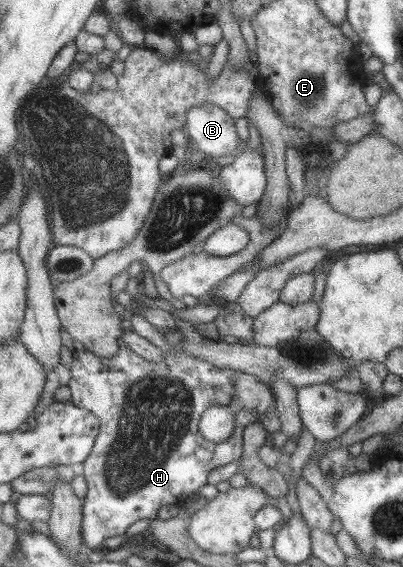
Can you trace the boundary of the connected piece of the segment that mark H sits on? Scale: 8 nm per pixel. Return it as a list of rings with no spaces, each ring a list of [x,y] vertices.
[[[177,328],[173,332],[167,332],[167,334],[162,334],[168,345],[172,346],[172,351],[164,353],[163,360],[160,362],[150,362],[148,368],[142,368],[142,360],[140,358],[104,358],[95,359],[94,355],[83,347],[76,347],[72,352],[72,361],[70,362],[70,372],[71,377],[68,381],[67,387],[70,389],[71,400],[70,403],[75,405],[77,408],[82,408],[88,410],[93,416],[96,416],[99,423],[99,432],[94,440],[94,445],[92,445],[92,450],[88,457],[82,462],[84,473],[84,480],[86,482],[87,490],[85,497],[83,498],[83,503],[81,504],[81,520],[82,520],[82,543],[86,548],[90,549],[102,549],[102,545],[107,538],[124,535],[126,529],[135,520],[140,520],[141,518],[156,519],[156,513],[158,508],[164,504],[175,504],[180,505],[190,497],[193,493],[197,492],[198,488],[207,484],[206,478],[208,473],[218,468],[219,466],[224,466],[228,463],[234,463],[234,461],[239,460],[241,457],[242,446],[243,446],[243,430],[246,424],[252,424],[256,422],[256,414],[252,411],[238,411],[235,414],[236,426],[234,426],[234,432],[220,444],[214,444],[214,442],[208,442],[200,436],[197,431],[198,420],[200,416],[206,409],[214,404],[226,405],[231,404],[232,398],[234,398],[234,386],[233,386],[233,376],[237,372],[230,368],[216,368],[195,356],[190,356],[189,354],[184,354],[179,351],[179,344],[182,342],[183,337]]]

